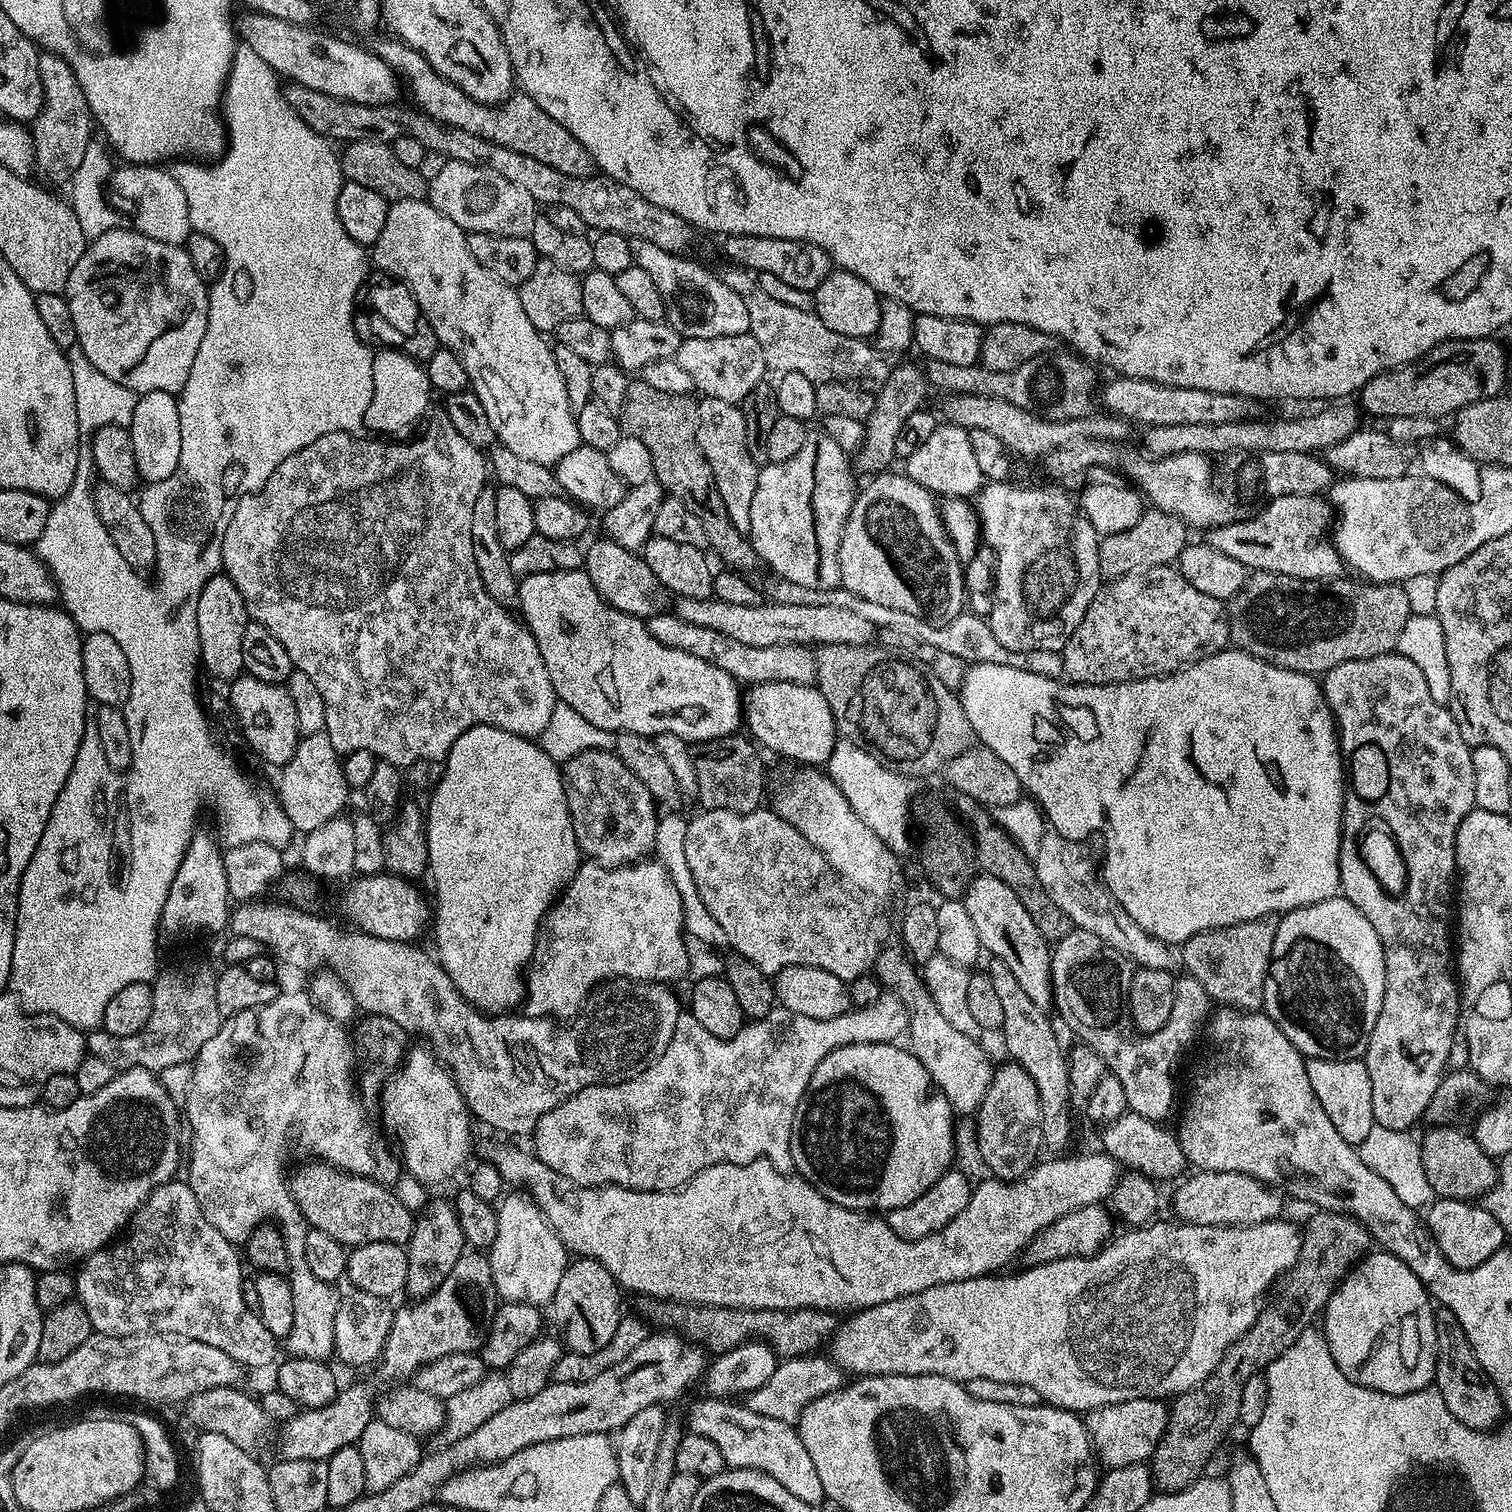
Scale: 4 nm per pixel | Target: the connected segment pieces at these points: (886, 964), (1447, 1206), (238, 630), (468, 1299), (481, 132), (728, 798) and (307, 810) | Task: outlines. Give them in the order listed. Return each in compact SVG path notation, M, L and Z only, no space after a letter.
M903 947L888 948L885 952L883 949L877 955L874 975L885 989L895 992L908 1007L906 1036L907 1039L912 1039L910 1051L920 1059L922 1066L926 1066L930 1078L936 1083L941 1094L951 1102L953 1113L979 1112L980 1103L986 1098L986 1090L990 1086L994 1071L994 1064L988 1061L979 1039L962 1034L962 1030L954 1030L954 1026L950 1026L950 1022L942 1018L942 1010L934 1006L917 965L909 959Z
M1436 1198L1427 1209L1426 1228L1430 1233L1431 1243L1456 1268L1473 1268L1490 1254L1505 1247L1506 1233L1504 1227L1494 1218L1494 1214L1487 1212L1479 1203L1465 1200L1448 1200Z
M212 576L203 586L202 594L196 599L196 625L200 639L199 663L216 680L231 682L242 675L242 634L249 624L246 602L236 583L228 576Z
M480 1250L465 1251L438 1290L425 1300L408 1302L405 1308L395 1309L384 1353L378 1361L381 1378L404 1382L444 1355L479 1353L492 1329L497 1307L498 1297L487 1255Z
M376 36L370 41L371 50L394 69L407 95L408 92L412 95L411 103L419 111L443 124L458 126L458 130L478 134L478 138L486 138L498 146L518 150L518 154L530 154L530 158L538 158L538 162L546 162L546 166L554 166L554 170L562 170L562 174L570 178L597 175L596 163L594 158L590 158L586 146L582 146L582 142L578 142L578 138L574 138L566 126L554 122L554 118L550 118L550 114L546 114L546 110L542 110L538 102L529 96L513 94L498 105L478 102L467 96L454 82L438 74L418 50L400 40L384 36Z
M733 734L701 740L691 745L694 774L698 777L695 799L707 810L734 810L734 814L750 814L761 807L764 796L764 760L761 749L747 735Z
M323 731L301 736L292 757L279 769L278 803L297 833L307 834L318 830L318 826L337 819L343 813L340 811L348 804L350 789L342 774L341 759L341 753L330 746L327 731Z

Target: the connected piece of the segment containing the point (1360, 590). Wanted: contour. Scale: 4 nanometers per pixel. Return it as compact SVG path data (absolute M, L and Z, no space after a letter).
M1252 572L1233 600L1227 601L1228 639L1239 651L1286 670L1323 674L1351 660L1384 656L1396 648L1402 626L1412 615L1400 584L1373 584L1355 579L1303 580L1286 574Z

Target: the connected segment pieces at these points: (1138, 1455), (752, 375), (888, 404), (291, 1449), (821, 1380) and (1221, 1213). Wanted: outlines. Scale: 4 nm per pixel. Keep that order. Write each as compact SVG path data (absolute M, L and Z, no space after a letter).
M1138 1398L1094 1408L1083 1417L1099 1463L1105 1469L1151 1461L1168 1425L1169 1405L1163 1399Z
M730 334L726 338L681 339L675 360L690 374L693 389L710 398L722 398L722 402L739 404L765 379L766 365L762 358L762 346L758 346L751 334Z
M900 364L889 367L888 377L882 387L875 389L874 410L870 410L867 420L863 421L864 443L858 459L868 474L879 474L889 467L894 460L894 442L898 438L898 429L910 414L925 407L924 399L930 393L930 385L923 371L912 364Z
M352 1384L348 1389L337 1391L336 1397L324 1408L305 1408L294 1418L290 1418L279 1429L280 1453L285 1460L326 1460L332 1457L342 1446L359 1445L362 1430L374 1418L374 1409L378 1399L368 1384Z
M827 1355L784 1358L777 1363L774 1374L770 1374L770 1382L766 1382L766 1386L758 1386L758 1390L748 1395L746 1406L754 1410L754 1414L766 1414L766 1418L778 1418L778 1422L795 1425L810 1402L843 1388L845 1383L844 1369L838 1367L835 1360Z
M1196 1170L1183 1181L1184 1185L1176 1192L1172 1200L1172 1208L1176 1211L1175 1219L1186 1224L1202 1224L1204 1226L1222 1226L1223 1224L1261 1224L1267 1220L1277 1219L1281 1215L1285 1197L1279 1191L1252 1176L1241 1172L1206 1172Z

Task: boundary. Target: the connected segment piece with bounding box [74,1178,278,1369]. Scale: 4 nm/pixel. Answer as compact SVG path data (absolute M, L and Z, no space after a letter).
M167 1180L149 1194L119 1239L91 1252L79 1265L80 1273L74 1276L75 1299L90 1314L93 1333L178 1334L218 1346L245 1369L264 1368L277 1359L278 1338L262 1326L260 1317L242 1299L246 1272L240 1269L242 1256L232 1242L206 1222L187 1182Z

